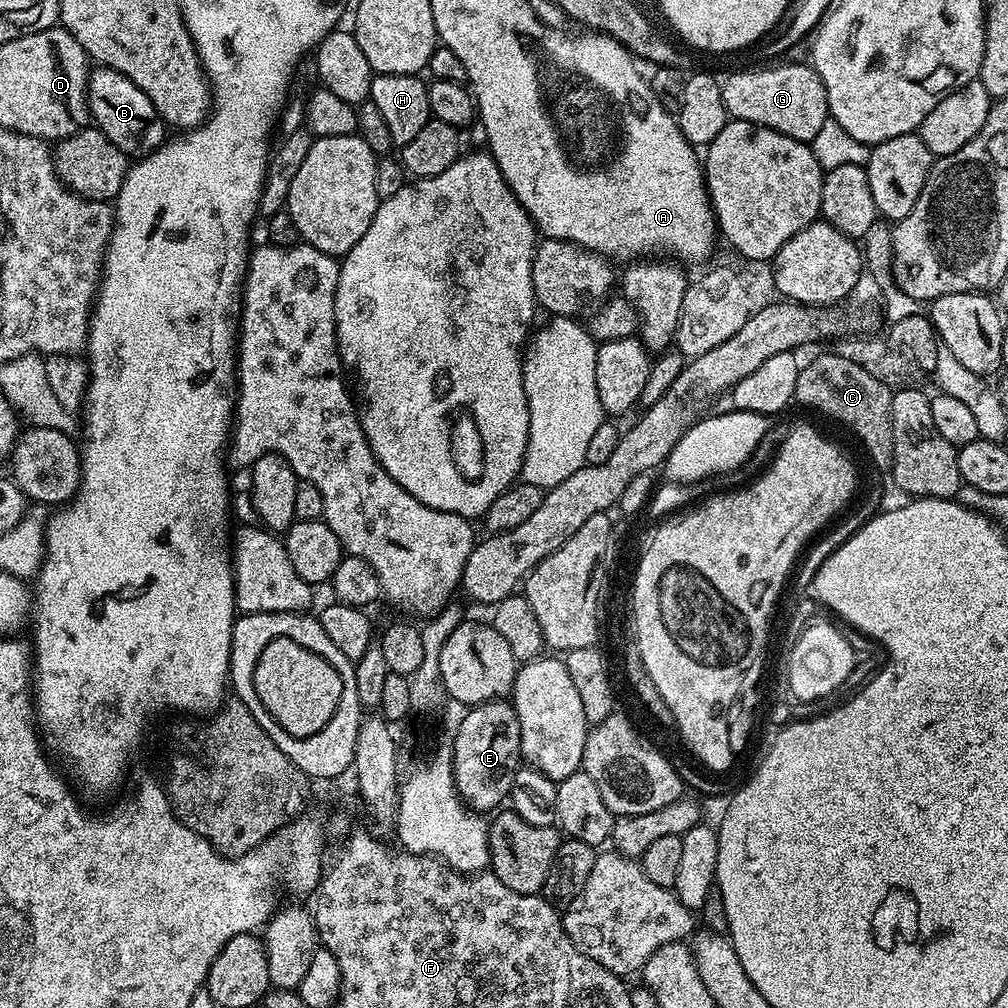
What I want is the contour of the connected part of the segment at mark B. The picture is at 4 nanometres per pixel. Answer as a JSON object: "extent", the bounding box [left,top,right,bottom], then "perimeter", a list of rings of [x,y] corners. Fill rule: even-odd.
{"extent":[88,66,166,158],"perimeter":[[[103,66],[91,69],[88,77],[88,109],[95,127],[106,134],[106,138],[110,138],[110,142],[114,142],[114,146],[118,146],[118,150],[122,150],[129,158],[149,156],[166,142],[166,125],[158,110],[154,110],[154,102],[150,102],[150,98],[146,98],[146,94],[142,94],[142,90],[138,90],[138,86],[134,86],[134,82],[130,82],[130,78],[126,78],[118,70]]]}

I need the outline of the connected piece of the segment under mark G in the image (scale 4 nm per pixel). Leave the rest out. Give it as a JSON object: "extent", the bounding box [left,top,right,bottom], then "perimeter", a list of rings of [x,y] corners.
{"extent":[720,62,830,142],"perimeter":[[[808,62],[780,64],[777,68],[760,68],[757,72],[736,72],[733,76],[723,77],[720,89],[731,119],[754,122],[795,140],[811,142],[822,122],[830,118],[822,78]]]}

